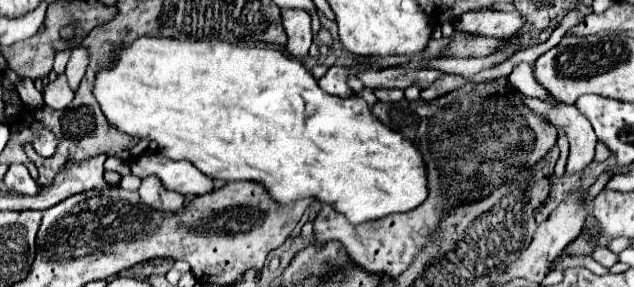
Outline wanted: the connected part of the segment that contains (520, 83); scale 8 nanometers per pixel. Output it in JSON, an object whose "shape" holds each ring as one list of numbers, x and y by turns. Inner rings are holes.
{"shape":[[521,63,513,69,513,73,509,75,509,79,513,81,513,85,517,85,521,89,521,93,525,97,535,97,539,101,545,101,549,103,551,107,557,107,559,103,555,101,555,97,551,97,545,89,541,89,541,85,535,83,535,77,533,77,533,69,527,65,527,63]]}

